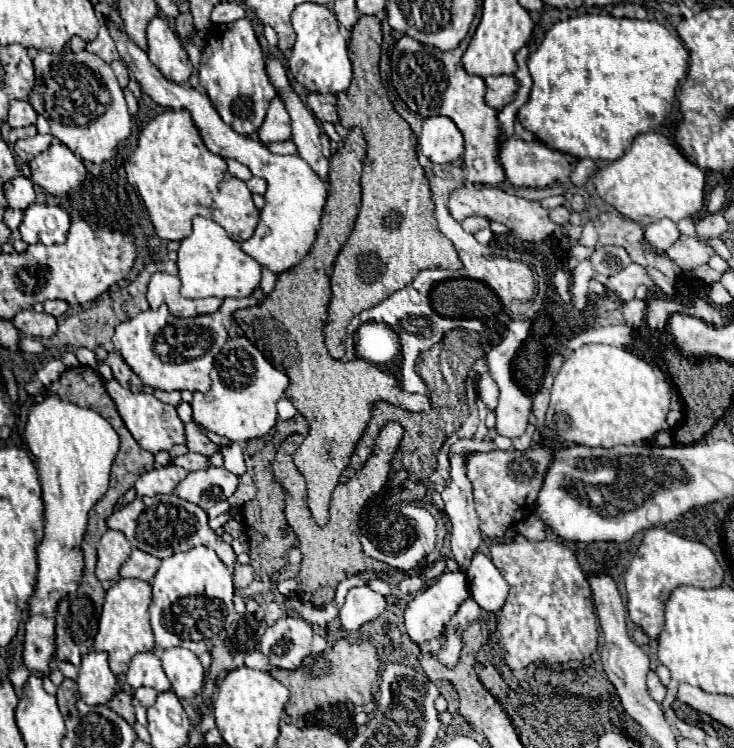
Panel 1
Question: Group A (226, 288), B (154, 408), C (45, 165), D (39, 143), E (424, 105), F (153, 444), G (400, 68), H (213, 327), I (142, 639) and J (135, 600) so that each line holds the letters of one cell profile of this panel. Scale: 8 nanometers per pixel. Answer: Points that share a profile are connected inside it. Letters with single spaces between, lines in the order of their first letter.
A
B F
C
D
E G
H
I J

